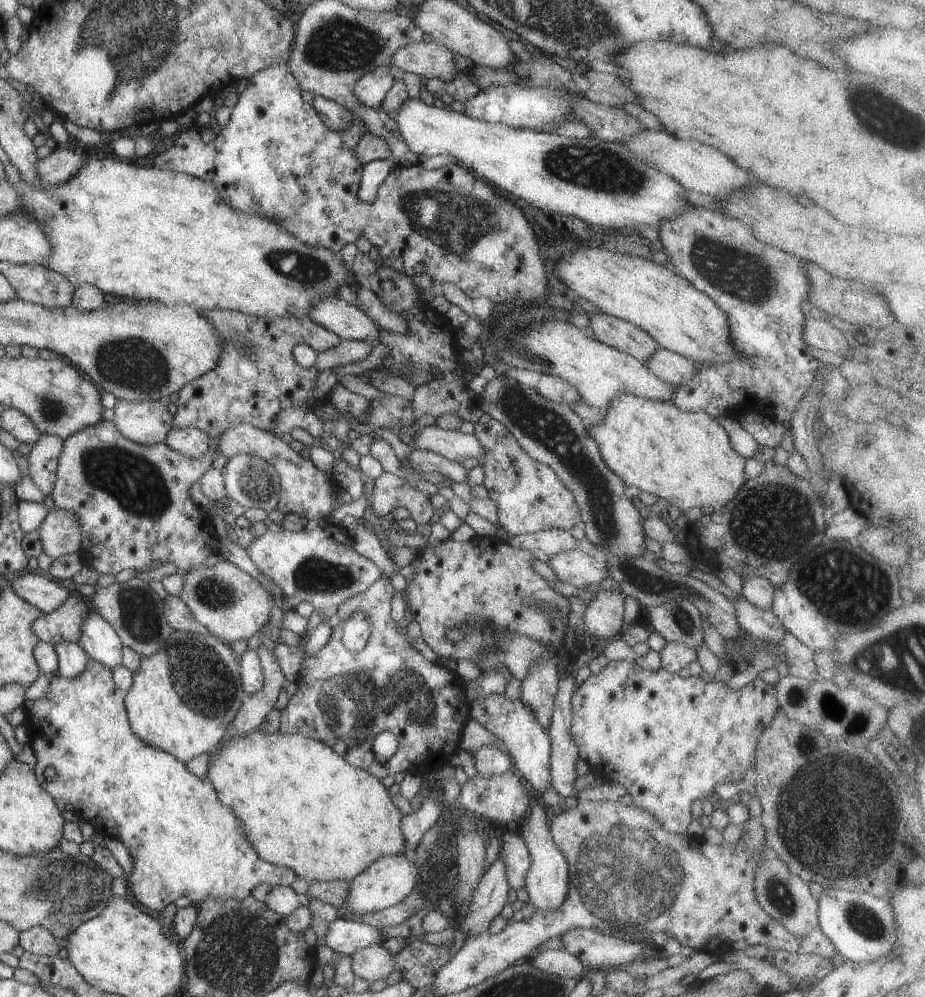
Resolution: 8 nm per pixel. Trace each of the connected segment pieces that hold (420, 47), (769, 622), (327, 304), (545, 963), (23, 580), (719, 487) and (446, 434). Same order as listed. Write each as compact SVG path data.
M435 41L410 42L397 48L392 54L390 65L416 74L424 81L428 78L448 81L455 72L468 72L455 69L451 53L453 52Z
M739 594L733 599L732 605L736 623L742 632L757 637L765 642L781 642L783 633L786 631L781 621L769 609L760 609L753 606Z
M338 296L319 299L308 308L307 316L340 339L364 340L376 344L379 328L362 310Z
M563 948L533 953L529 960L537 970L561 978L572 979L584 975L582 964L574 956L568 955Z
M27 570L11 577L11 580L12 591L42 613L55 610L69 596L67 590L48 575L33 574Z
M617 393L599 423L586 427L598 444L603 462L626 486L635 486L679 510L725 506L745 482L745 459L729 444L725 429L706 412L686 413L667 401Z
M436 424L418 428L413 433L412 444L415 449L431 451L456 463L473 457L479 462L484 453L473 433L442 429Z

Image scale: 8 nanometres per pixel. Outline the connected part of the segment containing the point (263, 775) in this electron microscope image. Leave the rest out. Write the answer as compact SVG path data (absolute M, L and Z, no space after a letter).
M255 729L244 735L233 735L231 733L231 737L228 738L224 747L221 747L218 751L212 749L211 752L214 755L206 765L206 778L212 784L219 802L233 811L233 814L244 828L244 836L248 839L249 844L252 844L255 854L261 860L280 867L290 868L298 878L303 878L308 883L312 883L313 881L334 881L337 879L351 880L355 875L364 871L377 857L406 853L400 831L402 814L391 803L388 796L389 792L381 785L380 779L376 779L356 766L347 764L334 750L331 750L322 742L297 733L281 734L276 732L270 734Z

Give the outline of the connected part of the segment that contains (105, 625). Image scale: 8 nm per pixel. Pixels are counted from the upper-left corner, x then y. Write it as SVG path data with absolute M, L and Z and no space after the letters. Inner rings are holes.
M93 608L82 620L78 645L88 657L104 664L110 670L122 664L122 642L111 622L106 621Z

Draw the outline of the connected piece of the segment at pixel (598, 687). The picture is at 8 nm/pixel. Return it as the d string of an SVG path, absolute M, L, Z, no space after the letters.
M611 661L597 674L591 673L586 680L574 688L570 698L571 722L570 733L573 742L578 750L578 756L585 760L585 763L593 771L595 776L599 775L605 781L617 782L632 796L634 807L642 808L642 811L650 812L654 819L667 831L673 834L683 834L692 820L690 806L694 800L707 799L713 792L713 786L717 782L730 782L738 784L743 777L751 776L755 762L755 747L759 733L770 723L772 716L778 709L778 702L774 695L774 685L765 683L755 678L740 689L733 690L722 681L713 682L705 675L671 674L659 668L654 671L646 671L639 668L635 663L627 661Z

